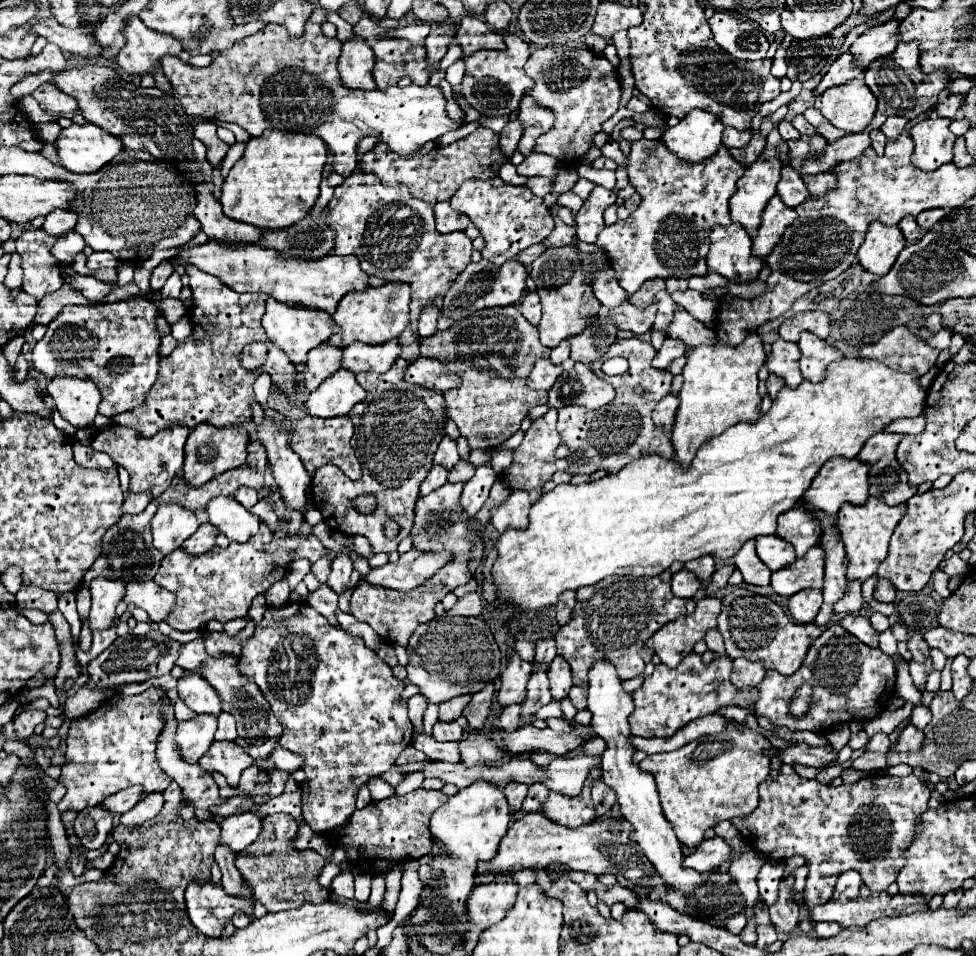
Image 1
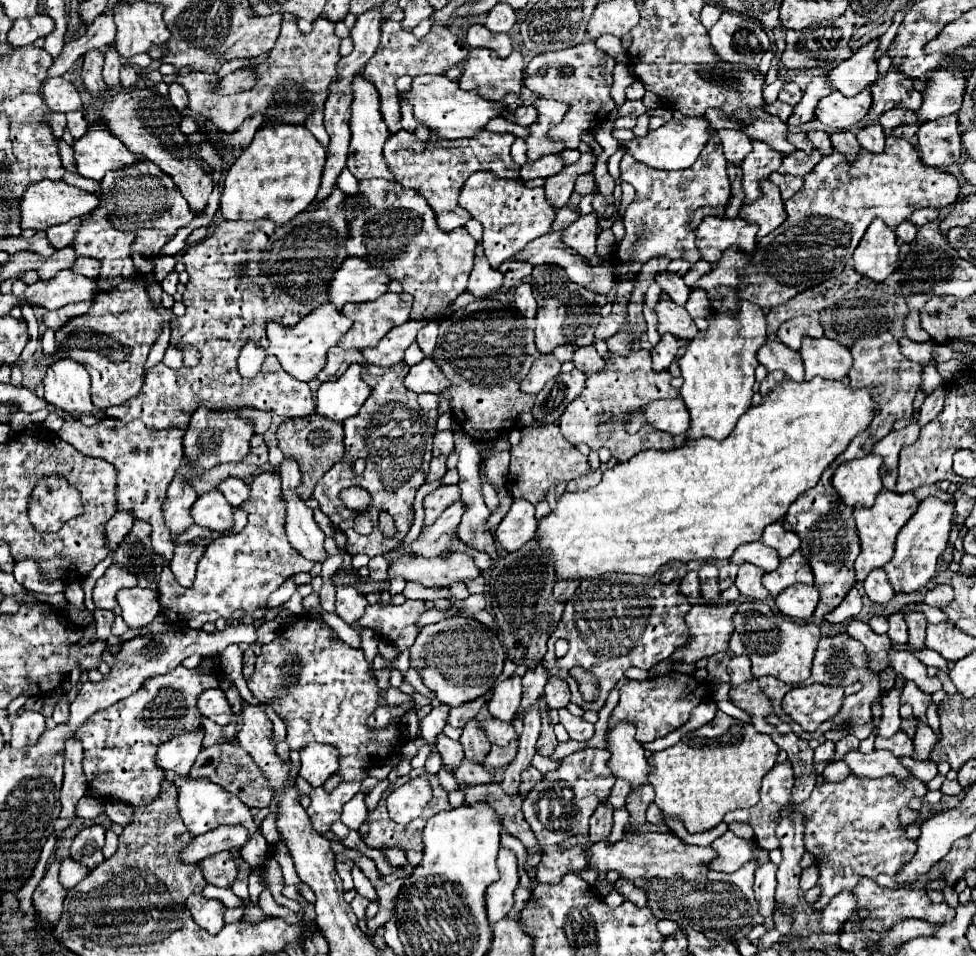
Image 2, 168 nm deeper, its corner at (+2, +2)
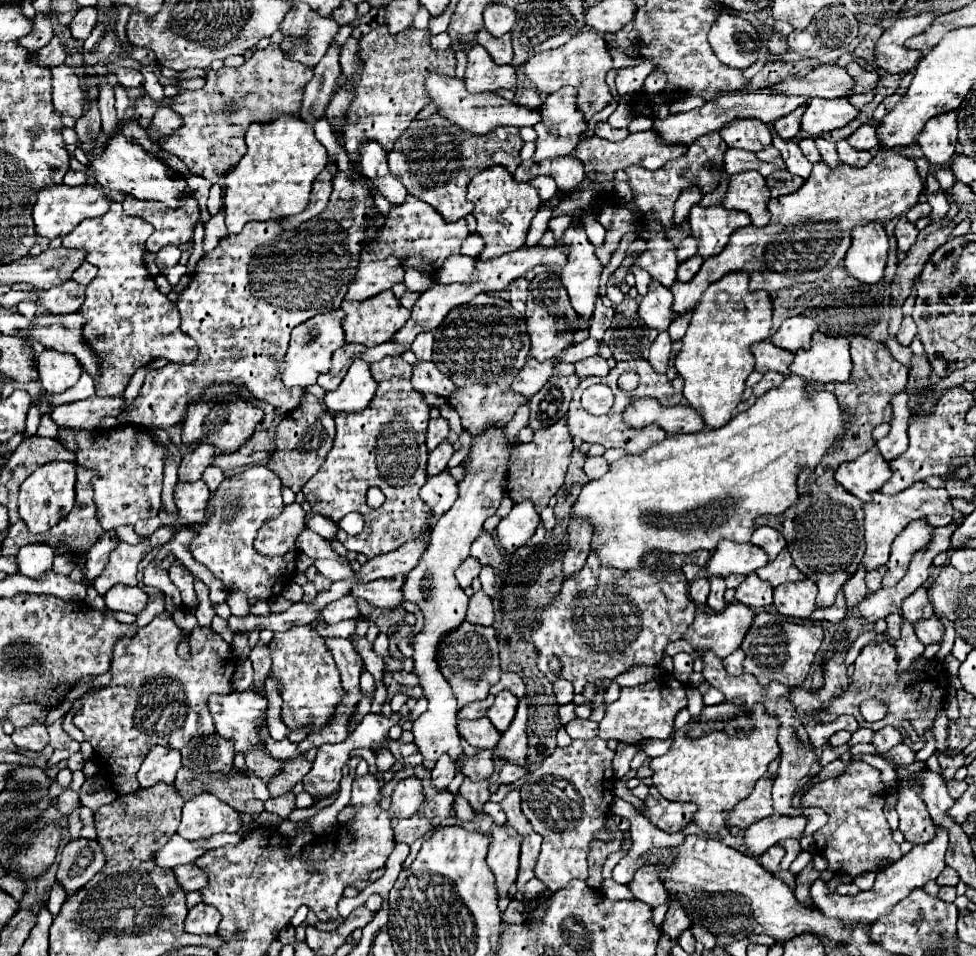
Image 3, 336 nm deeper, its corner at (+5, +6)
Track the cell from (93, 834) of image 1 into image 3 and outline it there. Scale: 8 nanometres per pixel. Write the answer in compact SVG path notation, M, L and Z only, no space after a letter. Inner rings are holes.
M72 840L62 850L62 862L58 866L56 882L64 888L66 896L74 896L80 888L84 888L94 874L104 868L104 854L96 840Z

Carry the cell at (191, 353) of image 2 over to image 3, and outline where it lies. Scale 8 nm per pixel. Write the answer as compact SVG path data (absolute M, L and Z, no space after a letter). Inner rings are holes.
M112 202L104 216L80 222L72 234L62 238L62 244L68 248L86 248L86 260L98 268L98 278L88 284L86 302L80 308L80 314L86 318L84 338L102 362L102 376L96 384L98 396L120 396L132 374L156 358L190 364L198 356L196 342L180 330L176 304L158 292L154 278L144 266L144 244L152 232L152 224L126 216L122 204Z

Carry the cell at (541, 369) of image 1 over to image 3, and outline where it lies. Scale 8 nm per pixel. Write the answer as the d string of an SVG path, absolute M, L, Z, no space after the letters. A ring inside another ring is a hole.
M528 358L524 368L514 378L512 390L522 394L522 396L526 396L526 398L532 398L546 384L546 380L552 376L552 370L554 370L554 362L552 360L538 362L534 358Z

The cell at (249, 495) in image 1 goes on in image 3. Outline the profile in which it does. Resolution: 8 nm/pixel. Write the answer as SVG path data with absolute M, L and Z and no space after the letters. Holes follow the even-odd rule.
M208 466L202 474L202 480L206 482L206 486L214 492L218 488L218 484L224 480L224 472L218 466Z

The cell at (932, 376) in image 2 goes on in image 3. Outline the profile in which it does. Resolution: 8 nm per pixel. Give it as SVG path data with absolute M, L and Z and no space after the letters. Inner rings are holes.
M900 392L896 394L892 400L892 422L890 422L890 432L886 438L878 440L876 446L880 448L882 456L890 462L894 460L894 456L898 456L900 452L906 450L908 446L908 420L910 420L910 410L908 410L908 394L906 392Z

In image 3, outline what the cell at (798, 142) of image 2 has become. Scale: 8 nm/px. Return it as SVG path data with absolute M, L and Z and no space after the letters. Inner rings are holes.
M812 138L800 140L800 142L798 142L798 146L802 148L804 156L806 156L812 164L816 164L816 162L820 162L820 160L822 160L822 158L820 158L820 152L818 152L818 148L816 148L816 144L814 144L814 140L812 140Z

